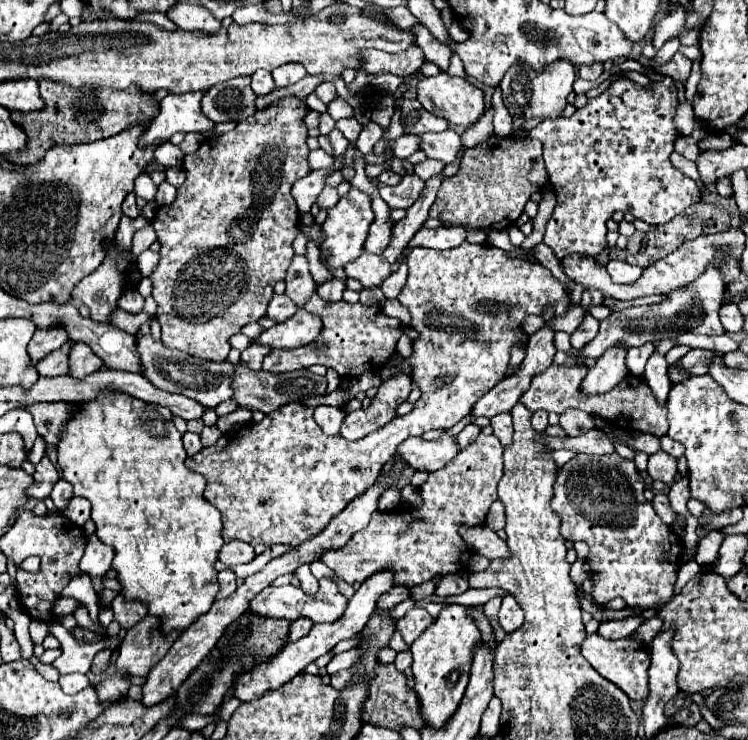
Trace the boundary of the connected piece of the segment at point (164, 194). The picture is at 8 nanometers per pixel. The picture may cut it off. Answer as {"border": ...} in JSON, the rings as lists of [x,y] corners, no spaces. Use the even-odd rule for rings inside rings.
{"border":[[[168,181],[160,183],[160,185],[158,185],[158,193],[156,193],[156,203],[158,203],[158,205],[170,205],[170,203],[174,203],[176,191],[178,191],[178,189],[176,189],[174,185],[170,185]]]}

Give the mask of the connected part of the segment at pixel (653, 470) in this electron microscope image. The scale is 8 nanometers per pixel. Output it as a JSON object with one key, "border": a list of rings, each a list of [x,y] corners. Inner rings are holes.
{"border":[[[658,451],[658,453],[650,455],[650,459],[648,459],[648,475],[652,479],[658,479],[658,481],[666,483],[666,485],[672,485],[672,481],[678,475],[676,459],[672,455],[666,455],[664,451]]]}

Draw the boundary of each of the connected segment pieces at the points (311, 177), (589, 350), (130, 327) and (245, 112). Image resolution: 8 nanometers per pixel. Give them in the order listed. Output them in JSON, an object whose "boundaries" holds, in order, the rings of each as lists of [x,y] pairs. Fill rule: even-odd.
{"boundaries":[[[[336,155],[334,157],[334,165],[328,169],[318,169],[318,171],[310,171],[306,177],[298,179],[298,183],[294,183],[292,187],[292,197],[296,199],[298,211],[302,215],[310,213],[310,207],[316,203],[320,191],[326,185],[326,177],[334,171],[340,171],[344,167],[344,155]]],[[[710,263],[696,281],[682,287],[680,291],[674,291],[674,293],[666,295],[664,301],[660,301],[656,305],[632,307],[632,309],[626,309],[626,311],[620,311],[620,313],[612,313],[608,319],[600,321],[598,335],[584,349],[580,349],[580,357],[570,357],[570,355],[558,351],[554,355],[554,363],[584,365],[586,357],[598,359],[612,345],[624,345],[626,349],[630,349],[630,347],[640,347],[648,341],[652,341],[652,343],[662,341],[670,335],[680,335],[684,331],[698,333],[698,335],[722,335],[722,333],[726,333],[720,319],[718,319],[718,311],[720,311],[720,305],[722,305],[722,299],[724,299],[722,291],[724,291],[722,271],[718,267],[714,267],[714,263]]],[[[116,309],[114,313],[112,313],[112,325],[116,325],[116,327],[120,327],[120,329],[126,329],[128,333],[136,333],[138,331],[138,327],[142,325],[142,323],[146,323],[150,319],[150,313],[146,313],[146,311],[140,311],[140,313],[134,313],[134,315],[130,315],[130,313],[126,313],[126,311],[122,311],[122,309]]],[[[250,77],[218,83],[202,99],[202,113],[214,123],[244,121],[256,113],[256,95],[250,87]]]]}

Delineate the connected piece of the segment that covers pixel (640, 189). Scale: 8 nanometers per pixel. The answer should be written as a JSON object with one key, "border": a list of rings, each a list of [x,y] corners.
{"border":[[[664,77],[662,81],[652,81],[642,87],[632,83],[630,79],[614,81],[604,93],[578,109],[572,117],[566,119],[546,119],[536,125],[528,135],[538,139],[544,147],[544,161],[550,175],[550,185],[556,193],[556,209],[546,223],[544,243],[554,251],[558,259],[580,253],[596,257],[606,249],[606,221],[614,211],[634,213],[636,219],[648,225],[668,223],[672,217],[682,213],[692,203],[700,201],[700,189],[696,181],[682,175],[672,163],[670,153],[674,151],[674,123],[672,117],[676,113],[676,91],[674,79]]]}

